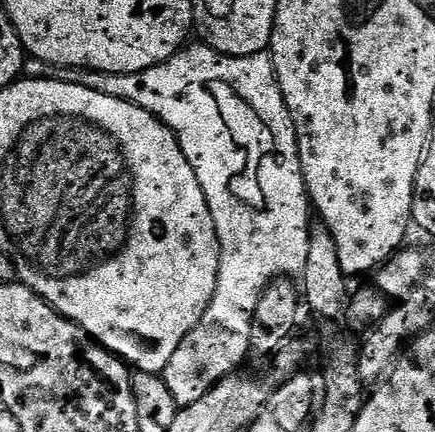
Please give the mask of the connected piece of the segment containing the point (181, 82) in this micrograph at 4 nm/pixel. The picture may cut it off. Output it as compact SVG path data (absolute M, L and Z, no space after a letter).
M198 42L194 48L189 47L182 47L171 59L135 74L58 68L32 58L26 59L24 70L24 75L29 78L62 80L87 86L87 90L126 100L147 110L177 136L187 162L191 162L191 170L195 170L195 178L199 178L199 186L203 186L205 201L215 222L215 234L221 243L219 274L212 303L214 309L221 309L205 312L195 330L179 342L179 350L171 354L171 362L167 362L163 379L178 409L191 406L191 402L199 402L199 398L210 392L224 376L234 375L235 368L229 365L229 360L241 364L245 356L250 355L251 330L246 321L241 321L241 308L252 310L259 306L259 298L273 280L293 278L304 272L311 227L311 201L305 191L297 131L285 105L277 72L273 69L272 55L256 52L250 56L223 56L204 42Z

